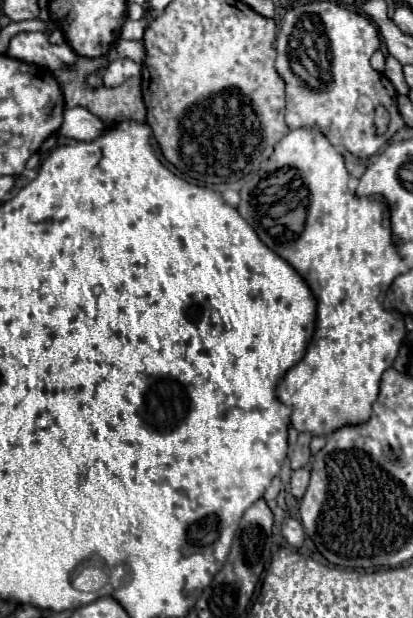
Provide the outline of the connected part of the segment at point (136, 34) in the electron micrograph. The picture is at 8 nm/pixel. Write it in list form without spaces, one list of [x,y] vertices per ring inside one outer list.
[[[146,16],[137,21],[127,18],[122,25],[120,38],[124,38],[124,40],[138,40],[138,38],[142,38],[142,34],[144,34],[144,29],[146,29],[146,26]]]

